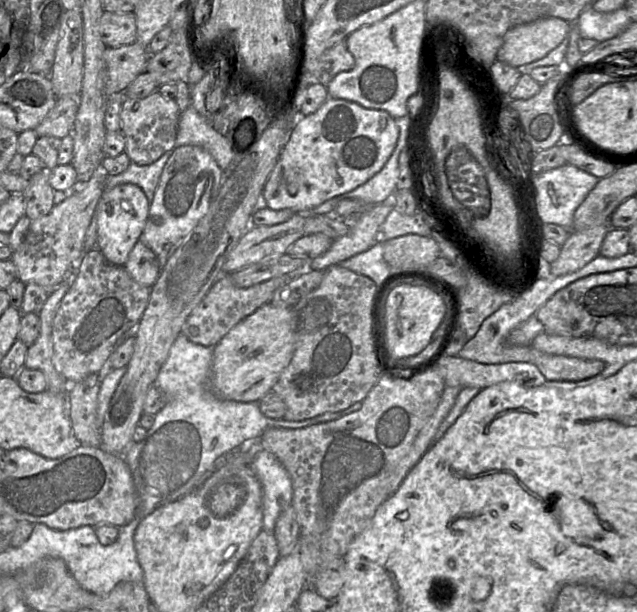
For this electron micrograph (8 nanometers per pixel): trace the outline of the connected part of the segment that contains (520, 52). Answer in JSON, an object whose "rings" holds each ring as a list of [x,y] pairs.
{"rings":[[[543,17],[507,31],[497,53],[500,60],[519,67],[546,56],[569,34],[570,23],[558,17]]]}

